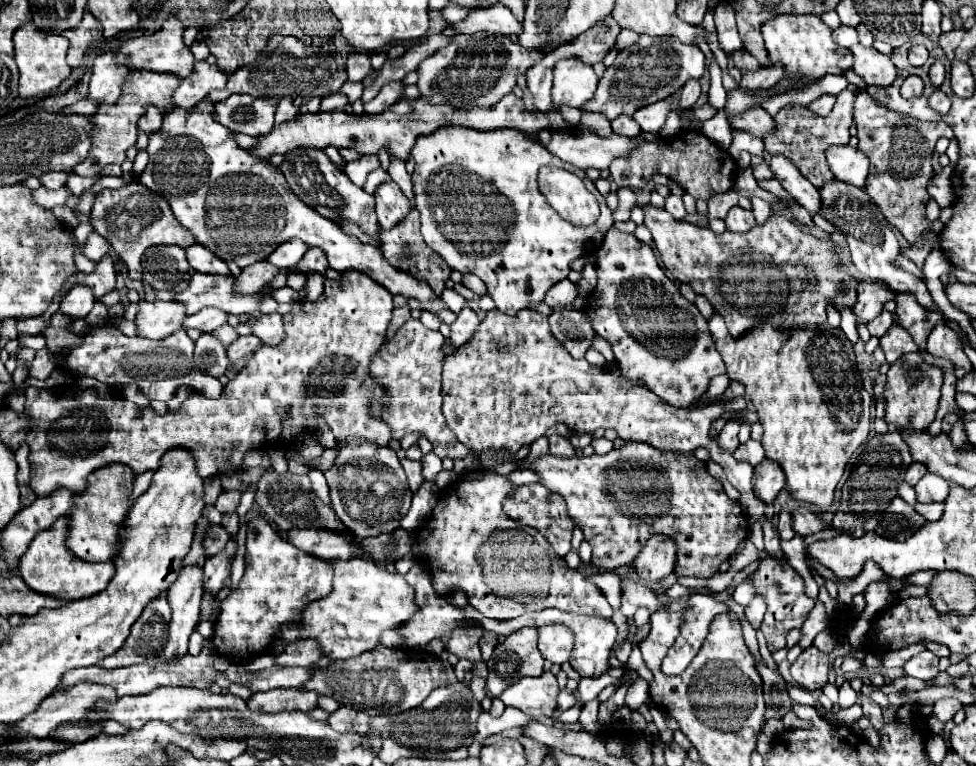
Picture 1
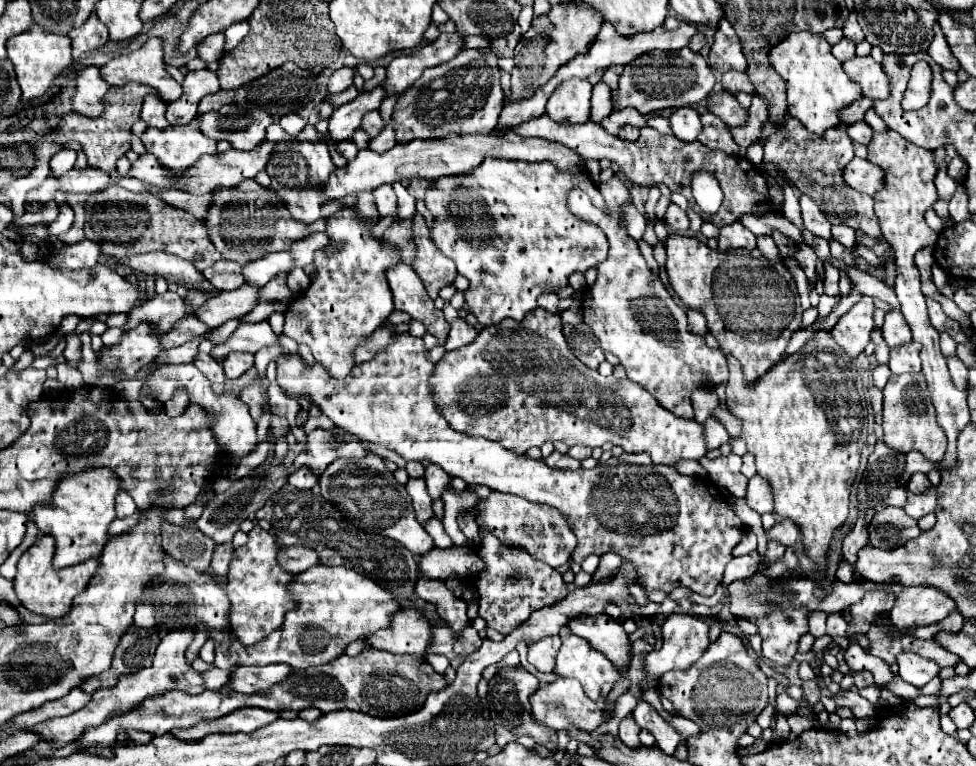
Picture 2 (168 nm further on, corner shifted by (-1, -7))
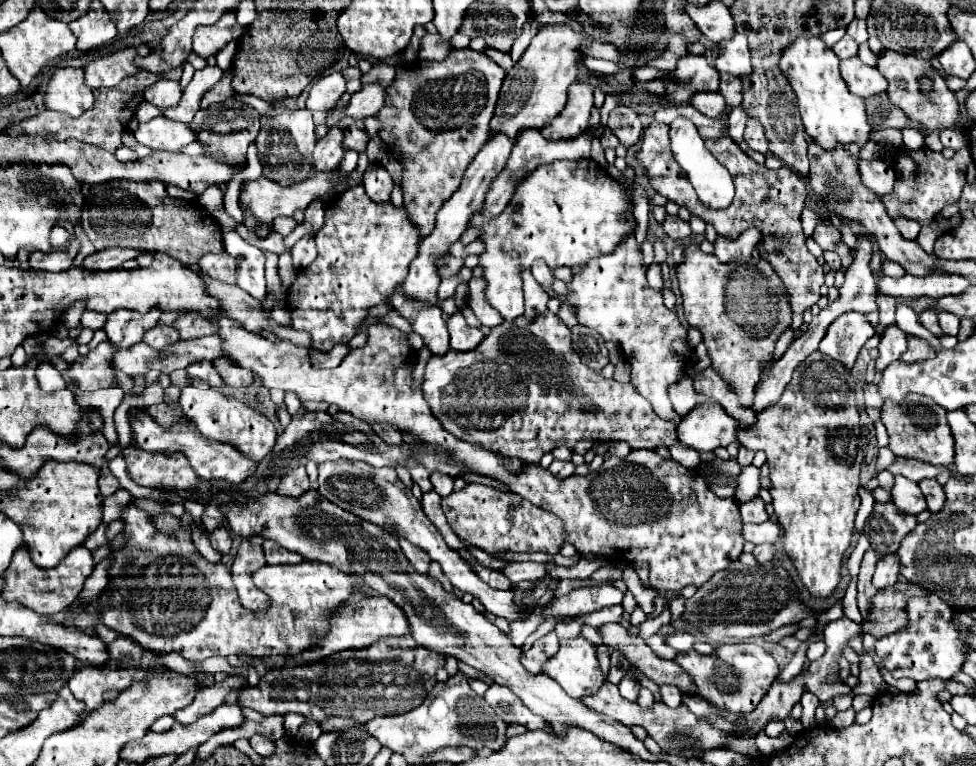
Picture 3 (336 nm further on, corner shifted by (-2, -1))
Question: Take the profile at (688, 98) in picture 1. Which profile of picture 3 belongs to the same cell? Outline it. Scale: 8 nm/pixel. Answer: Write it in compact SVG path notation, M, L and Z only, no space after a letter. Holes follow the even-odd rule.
M676 118L670 124L670 140L672 140L672 154L676 158L676 162L682 166L682 170L686 172L690 184L694 186L698 198L702 204L706 204L708 208L720 210L720 208L728 208L732 204L734 198L734 184L732 184L732 176L730 172L706 150L704 140L700 138L696 126L688 120L688 118Z

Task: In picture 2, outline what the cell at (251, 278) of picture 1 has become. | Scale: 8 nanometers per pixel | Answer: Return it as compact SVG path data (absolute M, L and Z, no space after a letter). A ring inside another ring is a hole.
M243 284L235 292L219 292L217 296L205 300L205 304L195 310L195 316L215 330L227 320L249 314L255 308L257 292L259 288L251 288L251 284Z

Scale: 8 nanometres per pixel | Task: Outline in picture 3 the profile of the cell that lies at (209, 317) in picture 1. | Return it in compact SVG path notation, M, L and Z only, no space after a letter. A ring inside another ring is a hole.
M154 326L144 334L144 342L154 350L164 350L164 346L170 346L172 342L178 342L178 340L180 340L180 334L176 334L174 326Z

